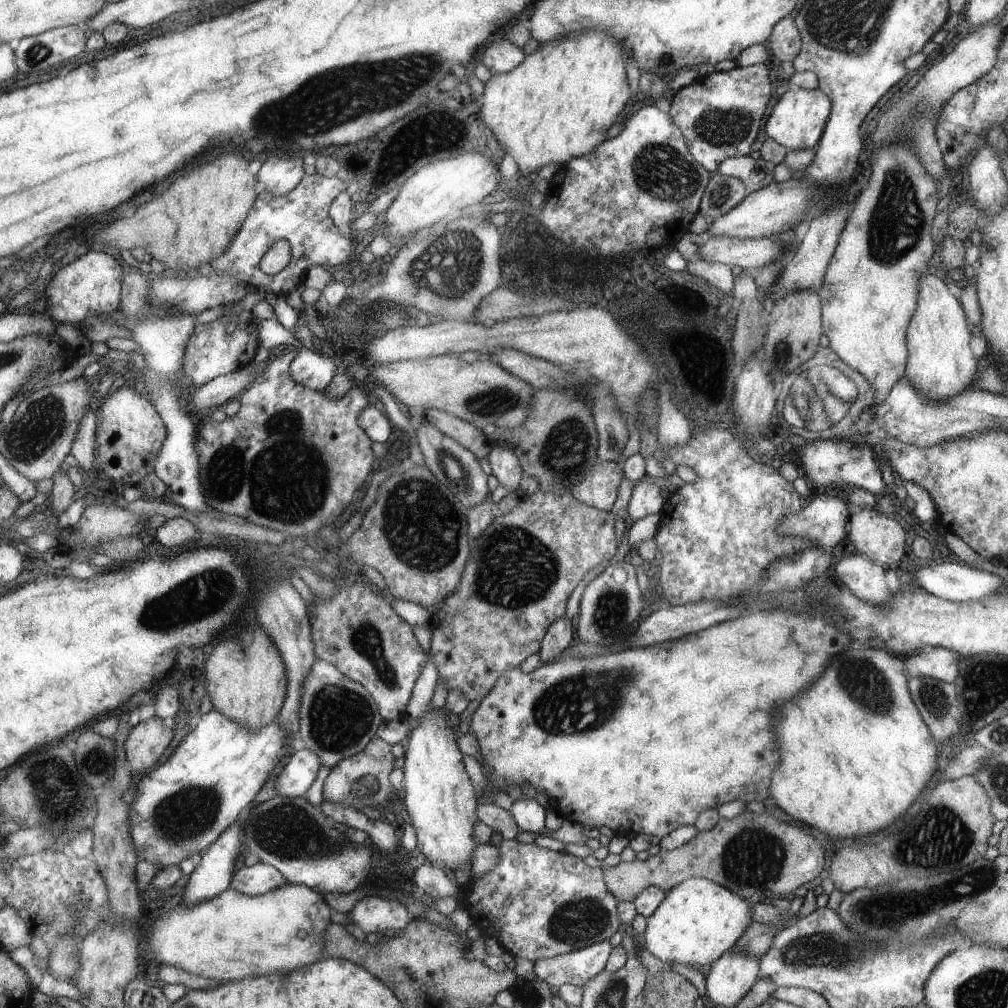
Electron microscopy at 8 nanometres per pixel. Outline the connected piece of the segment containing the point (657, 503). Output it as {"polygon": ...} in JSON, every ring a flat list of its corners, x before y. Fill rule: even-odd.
{"polygon":[[642,482,634,488,628,508,633,522,648,516,648,514,661,512,665,501,660,497,660,489,652,482]]}

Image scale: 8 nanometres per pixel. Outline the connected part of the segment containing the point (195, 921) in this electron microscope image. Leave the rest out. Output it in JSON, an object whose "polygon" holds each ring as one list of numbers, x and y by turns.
{"polygon":[[288,883,282,888,251,897,239,893,230,887,218,896,203,900,195,905,180,902,176,907,170,905,170,912,160,914,152,924,148,940,142,943,143,968,150,964,162,963,185,970,193,975,217,980,218,983,241,981,242,979,268,976,270,974,290,974,302,966,322,961,325,950,326,935,333,926,334,910,325,901,325,897,313,888,303,884]]}

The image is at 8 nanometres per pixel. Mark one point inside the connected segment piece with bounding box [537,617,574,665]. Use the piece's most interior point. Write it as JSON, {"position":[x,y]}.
{"position":[560,634]}

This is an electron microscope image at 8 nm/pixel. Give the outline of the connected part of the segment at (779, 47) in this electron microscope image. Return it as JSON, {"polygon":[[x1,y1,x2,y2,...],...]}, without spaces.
{"polygon":[[786,15,778,22,765,45,781,62,792,62,801,49,801,34,795,17]]}

